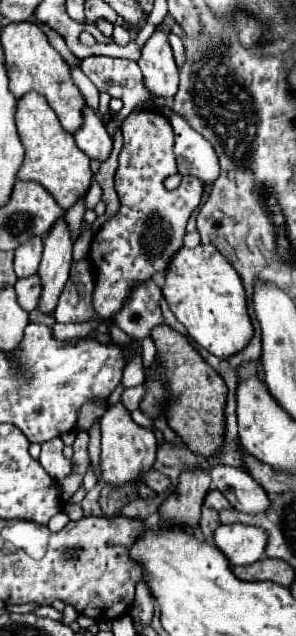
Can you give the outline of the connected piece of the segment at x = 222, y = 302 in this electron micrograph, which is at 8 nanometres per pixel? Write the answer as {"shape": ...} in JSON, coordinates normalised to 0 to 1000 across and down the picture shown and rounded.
{"shape":[[[723,387],[615,390],[574,412],[547,459],[588,497],[628,513],[635,528],[709,557],[764,566],[851,535],[858,513],[838,497],[818,440]]]}

